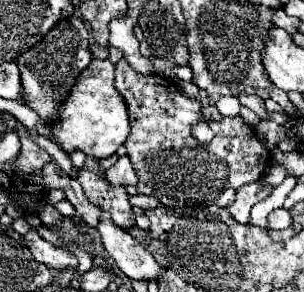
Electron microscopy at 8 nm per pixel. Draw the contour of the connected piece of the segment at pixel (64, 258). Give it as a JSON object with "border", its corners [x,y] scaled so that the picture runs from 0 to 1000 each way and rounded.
{"border":[[[112,777],[79,805],[79,818],[92,825],[92,853],[118,880],[118,894],[145,901],[158,921],[217,928],[217,921],[257,914],[257,887],[217,846],[178,846],[164,832],[151,832]]]}

